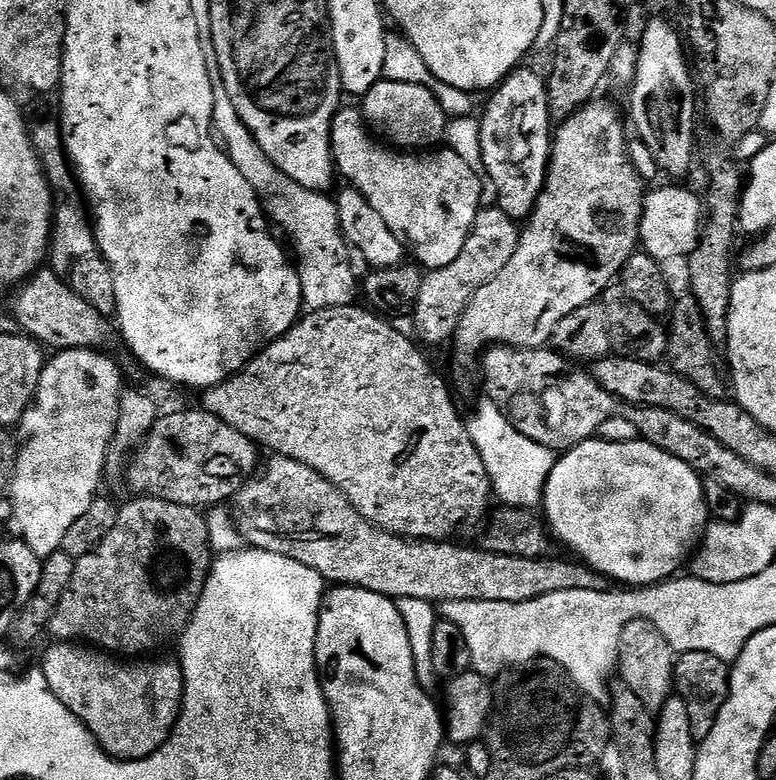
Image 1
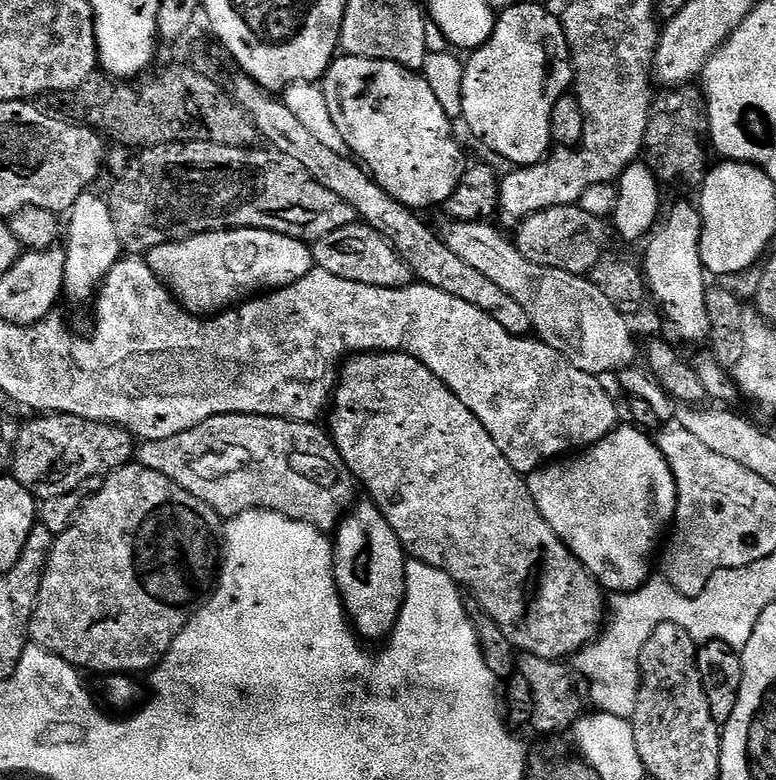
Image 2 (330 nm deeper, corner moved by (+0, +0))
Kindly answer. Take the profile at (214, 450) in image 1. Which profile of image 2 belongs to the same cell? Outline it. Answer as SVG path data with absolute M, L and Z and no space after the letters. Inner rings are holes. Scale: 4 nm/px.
M40 414L32 419L36 420L30 421L28 425L25 423L18 434L10 472L16 477L18 483L26 486L26 490L30 490L30 494L35 496L37 501L43 502L50 498L79 493L81 491L79 488L87 480L92 480L95 476L107 478L111 472L133 463L134 437L131 432L118 427L117 424L103 424L93 420L83 420L81 416L56 414Z

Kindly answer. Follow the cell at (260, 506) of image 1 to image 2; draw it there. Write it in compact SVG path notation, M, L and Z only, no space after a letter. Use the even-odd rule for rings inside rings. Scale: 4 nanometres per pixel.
M211 416L206 418L206 422L182 434L174 434L174 438L143 441L135 449L134 456L142 466L170 478L170 482L206 502L206 506L214 509L221 518L240 516L254 508L263 508L266 512L280 512L286 518L300 520L320 532L332 534L357 499L358 484L342 454L338 454L331 435L320 427L319 423L303 424L273 416Z

